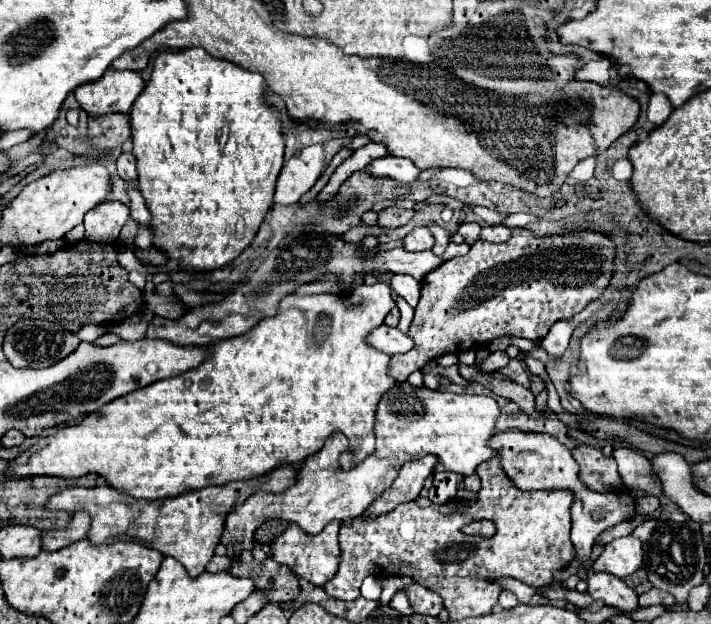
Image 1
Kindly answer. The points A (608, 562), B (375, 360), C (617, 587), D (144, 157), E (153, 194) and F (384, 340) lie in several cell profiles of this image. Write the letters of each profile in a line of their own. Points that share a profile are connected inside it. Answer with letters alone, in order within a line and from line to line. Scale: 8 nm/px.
A
B
C
D E
F

